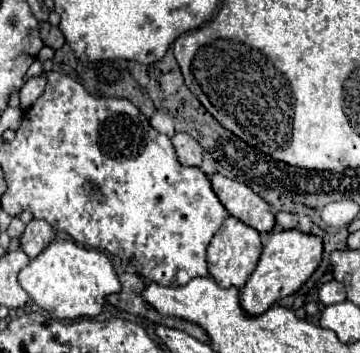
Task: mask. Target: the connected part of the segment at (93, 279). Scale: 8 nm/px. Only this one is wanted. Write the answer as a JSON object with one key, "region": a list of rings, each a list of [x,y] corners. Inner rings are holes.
{"region":[[[51,241],[47,249],[21,269],[19,285],[53,319],[97,317],[109,295],[121,291],[117,273],[103,251],[87,249],[75,241]]]}

